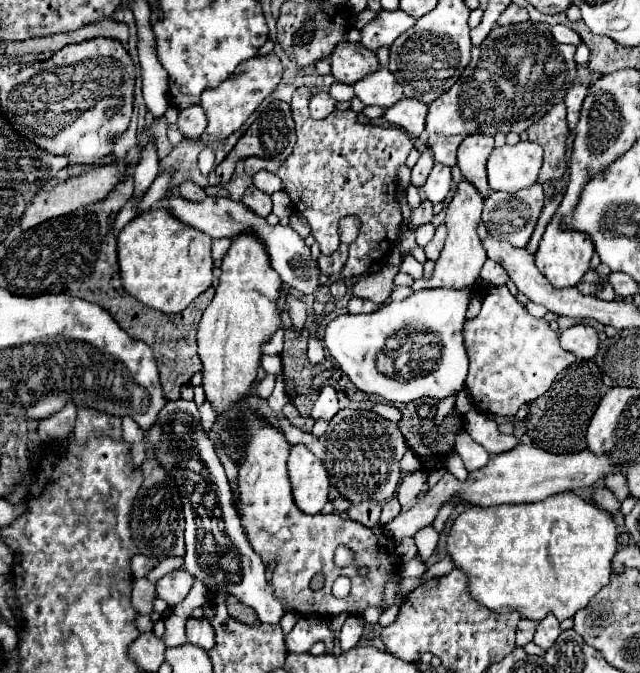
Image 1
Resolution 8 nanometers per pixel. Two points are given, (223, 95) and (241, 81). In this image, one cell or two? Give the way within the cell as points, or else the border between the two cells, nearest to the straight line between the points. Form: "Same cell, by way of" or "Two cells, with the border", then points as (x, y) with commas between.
Same cell, by way of (231, 89)

